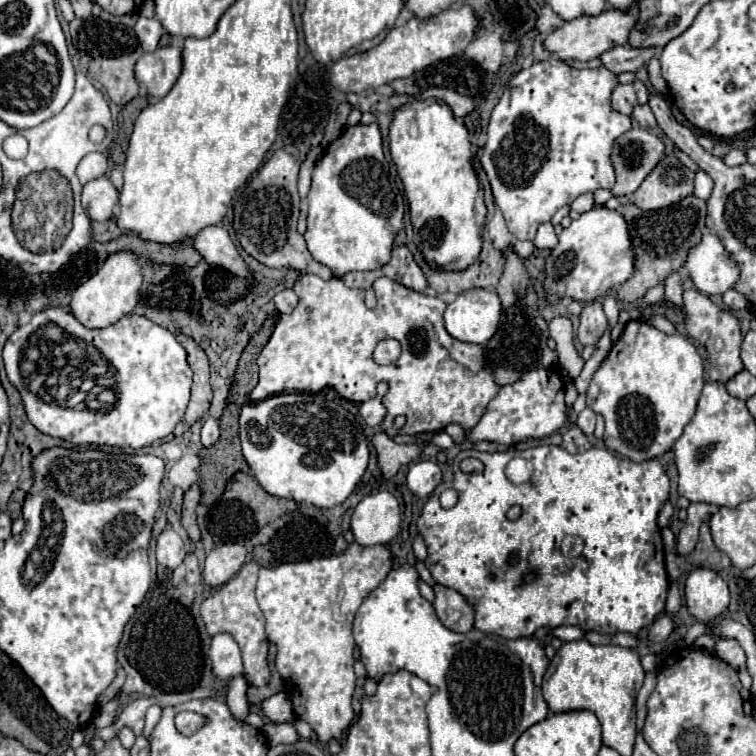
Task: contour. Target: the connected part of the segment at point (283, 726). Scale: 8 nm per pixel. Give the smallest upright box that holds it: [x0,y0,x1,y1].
[261,720,299,746]

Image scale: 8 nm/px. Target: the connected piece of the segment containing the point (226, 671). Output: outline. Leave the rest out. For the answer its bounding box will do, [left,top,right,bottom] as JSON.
[209,634,243,682]

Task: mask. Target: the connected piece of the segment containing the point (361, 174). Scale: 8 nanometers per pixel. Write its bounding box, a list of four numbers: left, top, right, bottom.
[305,124,405,276]

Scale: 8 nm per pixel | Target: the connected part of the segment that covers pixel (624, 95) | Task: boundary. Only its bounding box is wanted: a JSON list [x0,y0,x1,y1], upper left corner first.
[613,84,637,116]

